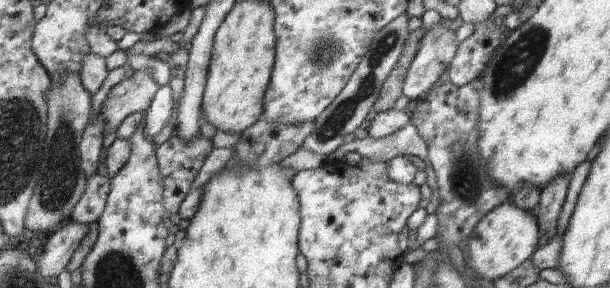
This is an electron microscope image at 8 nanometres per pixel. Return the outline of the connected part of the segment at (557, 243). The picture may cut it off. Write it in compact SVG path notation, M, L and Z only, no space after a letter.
M587 160L577 164L577 168L573 168L569 188L565 192L565 204L561 204L561 216L557 216L557 232L553 234L553 240L539 246L531 256L531 262L535 264L537 270L543 270L543 268L555 270L555 268L559 268L559 254L561 254L561 248L563 248L563 234L565 234L569 218L575 210L575 202L579 198L583 182L589 174L589 168L591 168L591 162L587 162Z

